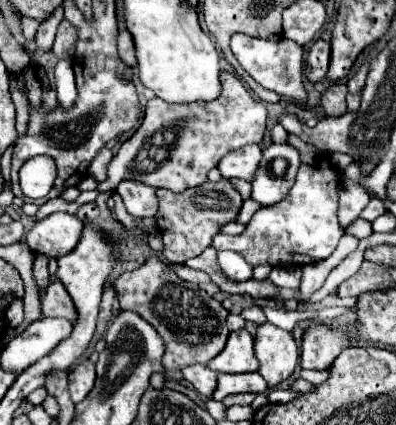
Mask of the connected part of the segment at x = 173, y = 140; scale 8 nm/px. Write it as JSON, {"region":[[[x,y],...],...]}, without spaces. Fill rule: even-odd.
{"region":[[[222,70],[222,92],[218,100],[210,100],[210,104],[166,104],[162,98],[152,98],[146,104],[144,120],[140,128],[134,132],[130,140],[126,140],[118,154],[112,158],[108,166],[108,180],[98,184],[98,190],[116,190],[120,180],[138,180],[154,188],[168,188],[172,192],[182,192],[186,188],[194,188],[206,182],[208,172],[218,164],[218,160],[236,148],[246,144],[258,144],[266,130],[266,108],[258,102],[238,80],[234,72]]]}

